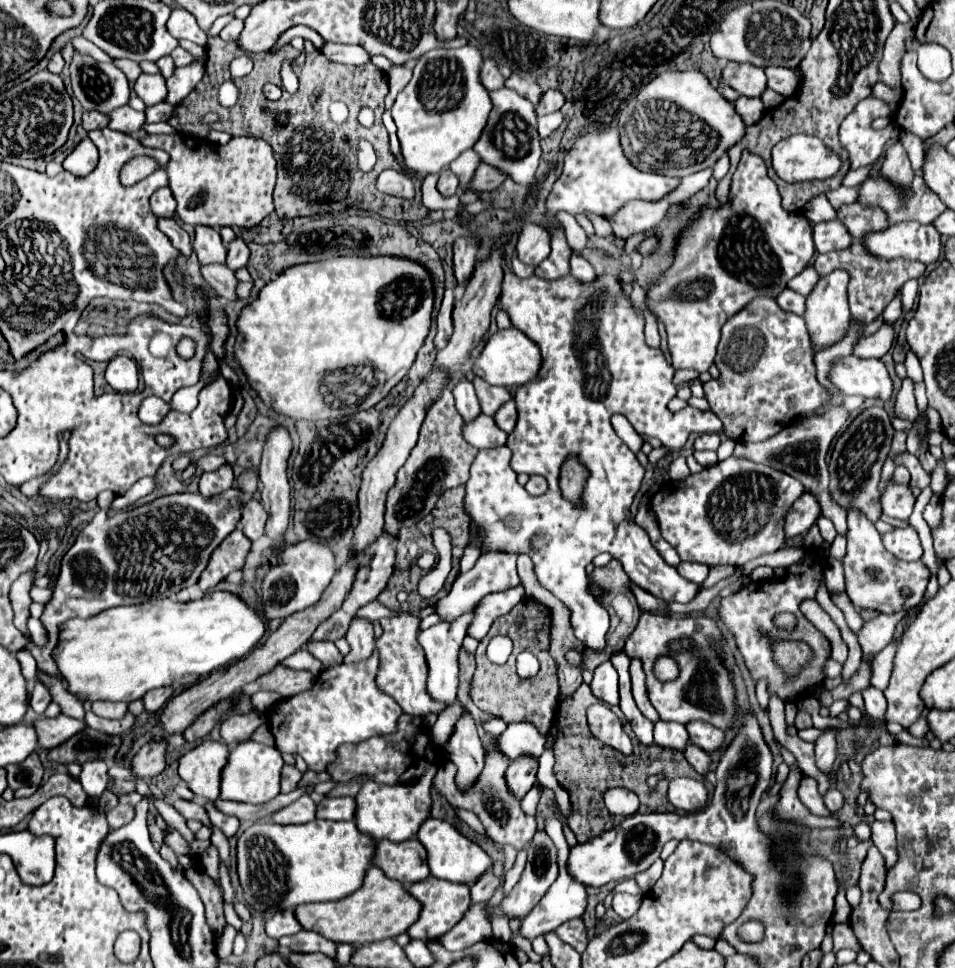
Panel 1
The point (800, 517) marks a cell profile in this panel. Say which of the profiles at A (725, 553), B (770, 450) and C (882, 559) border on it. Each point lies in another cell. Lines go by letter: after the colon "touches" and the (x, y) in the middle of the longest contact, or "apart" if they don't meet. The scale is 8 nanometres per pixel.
A: touches (787, 514)
B: touches (816, 500)
C: apart

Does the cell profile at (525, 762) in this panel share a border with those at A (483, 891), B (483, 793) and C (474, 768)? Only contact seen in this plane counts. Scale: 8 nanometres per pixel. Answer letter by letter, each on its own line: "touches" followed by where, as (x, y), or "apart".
A: apart
B: touches (507, 786)
C: apart

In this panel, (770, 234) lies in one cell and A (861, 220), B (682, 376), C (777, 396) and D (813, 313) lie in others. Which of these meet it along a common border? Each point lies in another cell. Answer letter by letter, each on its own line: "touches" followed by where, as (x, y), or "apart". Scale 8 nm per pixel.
A: apart
B: touches (689, 369)
C: touches (734, 315)
D: apart

